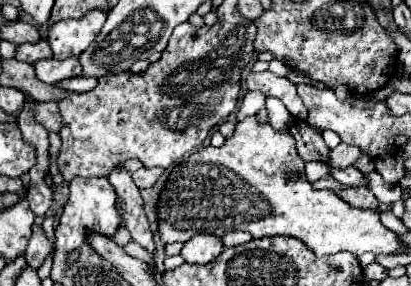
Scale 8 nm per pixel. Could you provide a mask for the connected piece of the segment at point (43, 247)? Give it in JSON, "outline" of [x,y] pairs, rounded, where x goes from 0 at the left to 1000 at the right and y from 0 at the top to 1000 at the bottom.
{"outline":[[[80,790],[80,818],[75,818],[66,874],[61,874],[61,895],[71,902],[71,930],[80,944],[90,944],[124,881],[129,881],[129,853],[114,839],[109,804],[100,790]]]}

